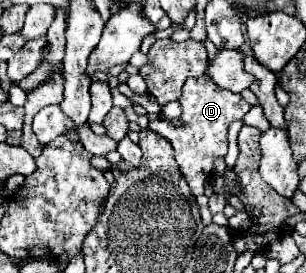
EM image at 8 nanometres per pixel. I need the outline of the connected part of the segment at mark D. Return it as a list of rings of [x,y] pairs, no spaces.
[[[207,76],[189,78],[183,86],[183,94],[181,94],[179,102],[183,108],[181,118],[185,120],[187,126],[175,128],[165,120],[149,120],[149,130],[161,134],[163,138],[167,138],[171,142],[171,146],[175,150],[175,160],[177,160],[185,180],[189,182],[191,192],[195,196],[201,196],[205,190],[203,186],[213,170],[215,158],[225,158],[225,154],[227,154],[227,126],[233,120],[243,118],[251,110],[251,104],[247,104],[241,98],[241,94],[233,94],[233,92],[219,88]]]

